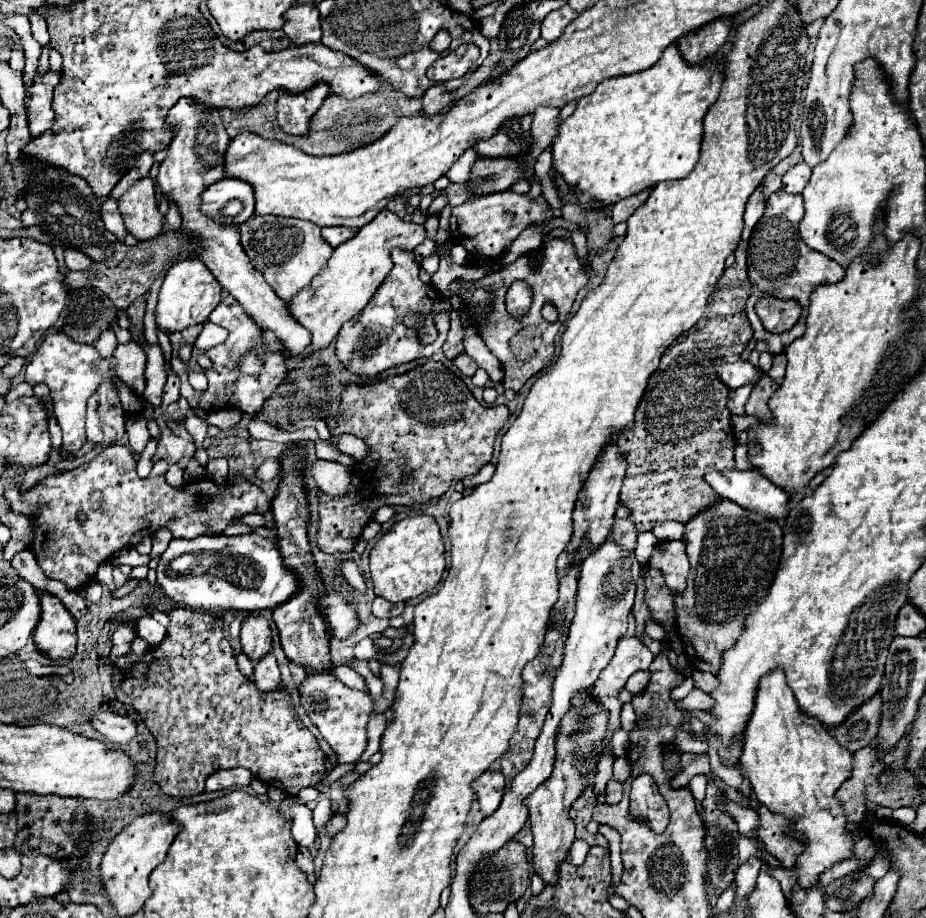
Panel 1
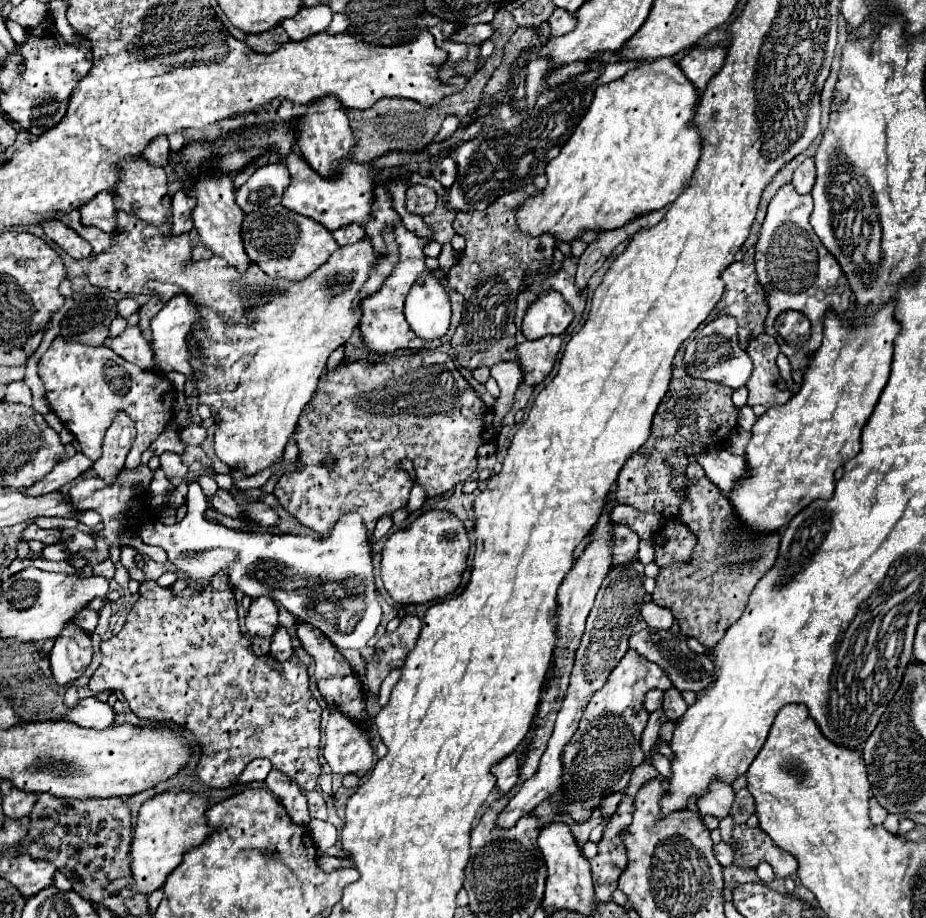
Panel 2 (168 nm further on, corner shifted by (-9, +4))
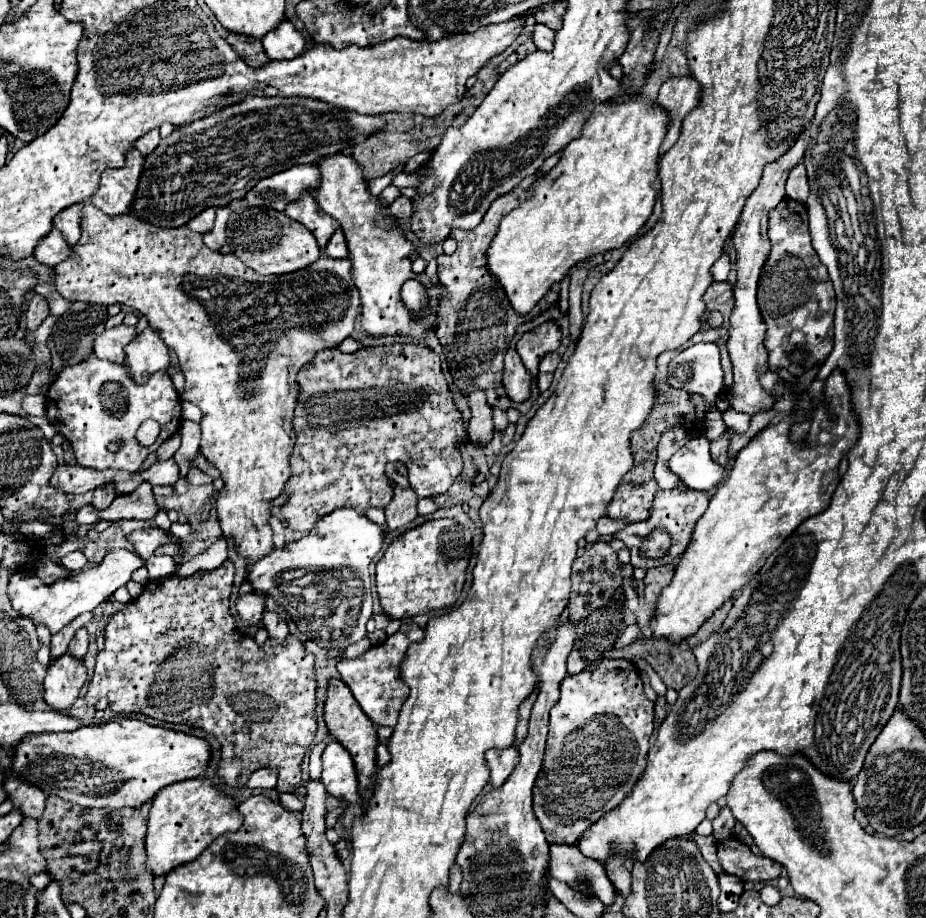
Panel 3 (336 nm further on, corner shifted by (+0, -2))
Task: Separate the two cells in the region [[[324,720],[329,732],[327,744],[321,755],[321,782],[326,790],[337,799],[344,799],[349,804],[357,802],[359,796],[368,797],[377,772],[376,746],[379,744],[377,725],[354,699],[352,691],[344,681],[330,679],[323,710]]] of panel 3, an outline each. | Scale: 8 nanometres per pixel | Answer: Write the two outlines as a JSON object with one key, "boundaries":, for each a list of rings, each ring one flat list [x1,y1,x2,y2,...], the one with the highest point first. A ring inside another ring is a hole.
{"boundaries":[[[330,679,326,692,323,710,324,720,329,732,337,742,340,742,350,756,354,759,355,768,358,775,359,793,360,796,368,797,368,792,371,790,375,774,377,772,376,763,376,746,379,744,377,736,377,725,372,722,368,716,365,716,365,711,354,699,352,691,346,686,344,681,339,679]],[[332,735,326,741,321,755,321,782,334,798,354,804,360,796,354,759]]]}

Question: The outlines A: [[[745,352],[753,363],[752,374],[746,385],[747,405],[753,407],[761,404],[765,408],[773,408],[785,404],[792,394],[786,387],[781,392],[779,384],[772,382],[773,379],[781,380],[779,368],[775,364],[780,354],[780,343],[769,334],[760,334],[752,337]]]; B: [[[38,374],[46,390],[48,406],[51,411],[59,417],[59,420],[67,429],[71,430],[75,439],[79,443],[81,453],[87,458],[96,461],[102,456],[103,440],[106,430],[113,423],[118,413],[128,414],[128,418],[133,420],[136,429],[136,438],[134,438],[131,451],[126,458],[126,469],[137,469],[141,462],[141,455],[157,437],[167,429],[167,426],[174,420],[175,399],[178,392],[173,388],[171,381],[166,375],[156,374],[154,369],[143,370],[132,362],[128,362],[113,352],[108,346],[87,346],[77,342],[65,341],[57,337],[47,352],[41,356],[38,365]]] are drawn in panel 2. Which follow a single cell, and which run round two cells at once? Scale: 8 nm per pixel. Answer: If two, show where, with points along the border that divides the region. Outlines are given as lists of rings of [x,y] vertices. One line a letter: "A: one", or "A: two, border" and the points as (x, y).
A: one
B: one

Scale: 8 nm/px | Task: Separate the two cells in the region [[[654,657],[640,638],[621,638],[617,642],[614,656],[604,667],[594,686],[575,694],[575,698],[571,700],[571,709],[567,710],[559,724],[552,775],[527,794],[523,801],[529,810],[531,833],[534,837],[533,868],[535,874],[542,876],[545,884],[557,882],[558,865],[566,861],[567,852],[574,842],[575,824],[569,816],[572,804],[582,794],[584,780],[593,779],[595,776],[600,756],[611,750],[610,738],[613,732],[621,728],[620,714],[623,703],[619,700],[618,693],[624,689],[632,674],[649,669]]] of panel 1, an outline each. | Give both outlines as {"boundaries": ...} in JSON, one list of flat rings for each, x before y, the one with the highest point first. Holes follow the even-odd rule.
{"boundaries":[[[632,636,631,638,623,637,617,642,617,648,614,656,612,656,610,660,610,663,604,667,600,677,596,679,594,686,591,687,592,696,595,698,597,703,609,712,608,733,605,735,604,739,604,753,608,753,611,750,610,738,613,736,613,732,621,728,620,714,623,703,619,700,618,693,624,689,624,685,632,674,635,674,635,672,638,672,639,670,645,671,649,669,650,664,654,661,654,657,655,655,650,652,648,646,646,646,640,638,637,638,636,636]],[[583,689,582,692,575,694,571,700,571,709,567,710,565,716,559,724,559,731,555,741,555,759,552,775,545,782,542,782,538,788,534,788,531,793,524,798,523,804,529,810,529,820,531,823,531,833,534,837,533,865,535,874,540,874,545,884,557,882,558,865,566,861,567,852,575,839,575,824,570,818,569,812,576,798,584,790,584,780,591,778,596,774,597,764,600,756,604,753,604,739,608,733,609,712,601,707,592,696,592,689]]]}

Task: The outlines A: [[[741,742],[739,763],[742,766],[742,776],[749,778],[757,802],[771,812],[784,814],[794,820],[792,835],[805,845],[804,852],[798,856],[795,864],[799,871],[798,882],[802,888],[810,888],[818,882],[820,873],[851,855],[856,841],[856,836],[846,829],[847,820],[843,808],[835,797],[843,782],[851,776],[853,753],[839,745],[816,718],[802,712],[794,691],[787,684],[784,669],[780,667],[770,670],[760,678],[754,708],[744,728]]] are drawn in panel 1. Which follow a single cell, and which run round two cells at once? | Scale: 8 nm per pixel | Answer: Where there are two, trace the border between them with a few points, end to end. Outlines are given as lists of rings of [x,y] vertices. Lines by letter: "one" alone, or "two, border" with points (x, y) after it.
A: one

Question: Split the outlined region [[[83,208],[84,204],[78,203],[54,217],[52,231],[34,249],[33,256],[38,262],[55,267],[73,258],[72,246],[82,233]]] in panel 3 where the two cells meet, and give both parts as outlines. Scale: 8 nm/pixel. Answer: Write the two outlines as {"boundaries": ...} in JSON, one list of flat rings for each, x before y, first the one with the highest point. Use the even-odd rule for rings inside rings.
{"boundaries":[[[83,203,75,204,59,212,53,220,53,227,64,234,64,238,71,246,78,243,82,233,83,208]],[[52,227,52,231,34,249,33,256,45,266,55,267,72,259,73,254,72,246,66,241,64,234,58,228]]]}

